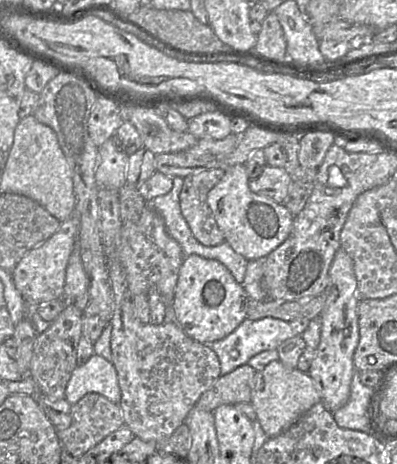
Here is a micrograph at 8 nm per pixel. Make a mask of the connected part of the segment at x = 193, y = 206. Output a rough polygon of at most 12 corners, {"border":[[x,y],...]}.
{"border":[[223,169],[183,179],[181,213],[204,246],[225,241],[207,204]]}

